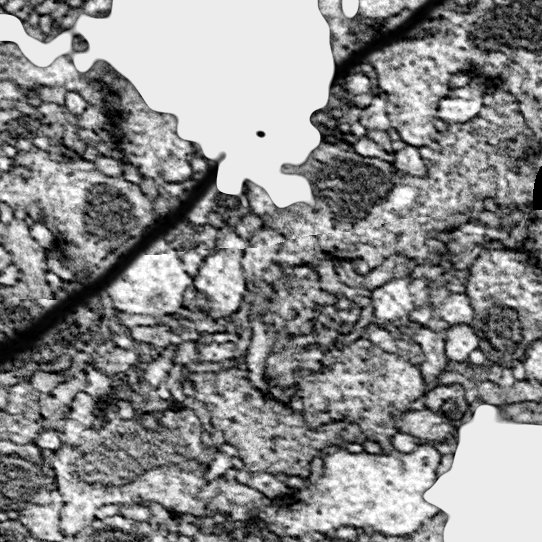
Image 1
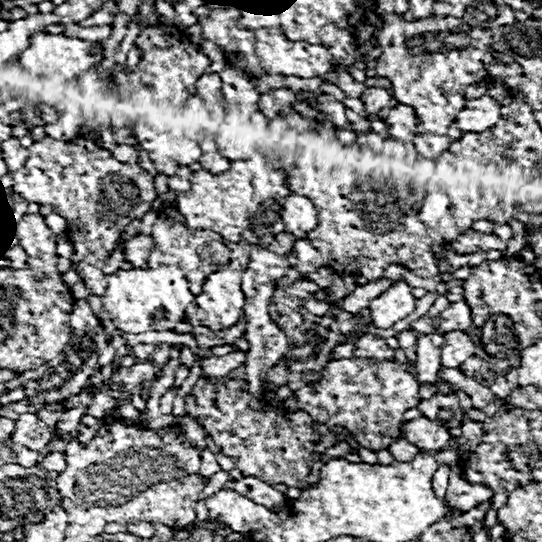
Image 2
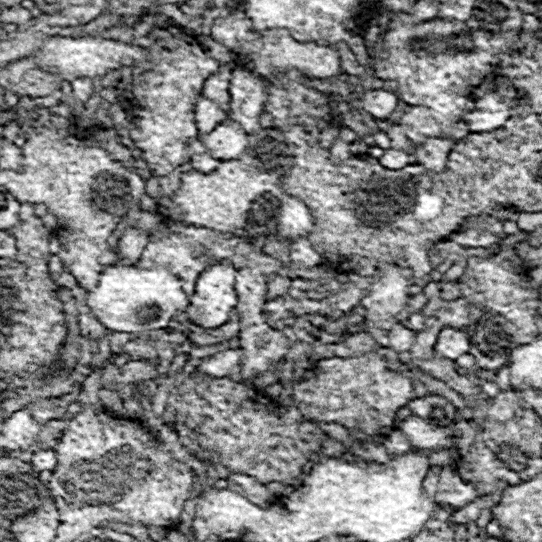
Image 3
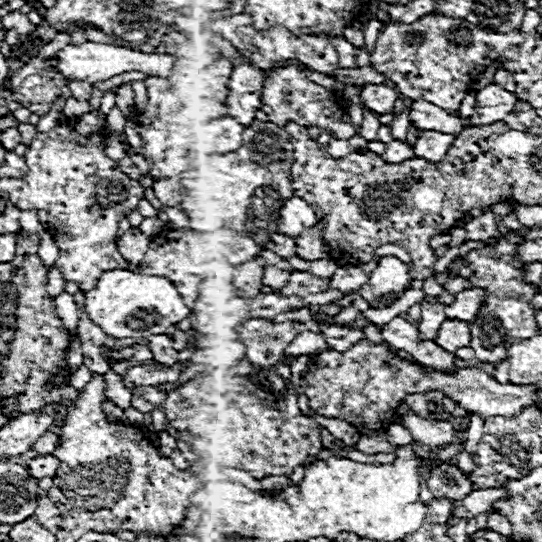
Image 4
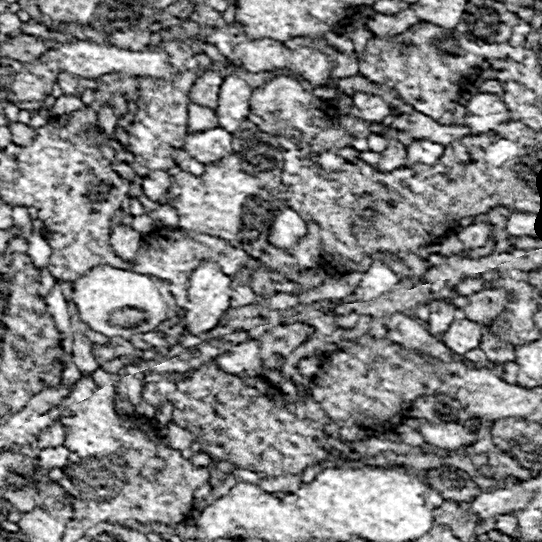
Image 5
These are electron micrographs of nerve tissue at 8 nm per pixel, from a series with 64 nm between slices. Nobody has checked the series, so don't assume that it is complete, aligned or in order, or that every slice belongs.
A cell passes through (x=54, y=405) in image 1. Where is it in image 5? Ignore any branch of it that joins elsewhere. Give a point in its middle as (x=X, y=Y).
(x=0, y=335)

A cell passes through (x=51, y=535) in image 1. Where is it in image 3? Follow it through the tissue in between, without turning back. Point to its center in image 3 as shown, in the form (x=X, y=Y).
(x=35, y=533)

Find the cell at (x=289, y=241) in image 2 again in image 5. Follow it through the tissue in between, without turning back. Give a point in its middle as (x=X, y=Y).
(x=280, y=262)

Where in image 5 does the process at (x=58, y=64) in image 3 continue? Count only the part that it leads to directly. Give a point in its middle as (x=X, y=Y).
(x=84, y=60)

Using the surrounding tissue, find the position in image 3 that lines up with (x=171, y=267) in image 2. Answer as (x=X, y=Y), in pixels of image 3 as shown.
(x=164, y=265)

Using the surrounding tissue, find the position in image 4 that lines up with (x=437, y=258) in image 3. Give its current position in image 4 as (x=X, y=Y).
(x=437, y=252)

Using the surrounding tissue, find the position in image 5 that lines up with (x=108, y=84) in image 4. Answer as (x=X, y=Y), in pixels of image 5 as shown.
(x=98, y=82)

